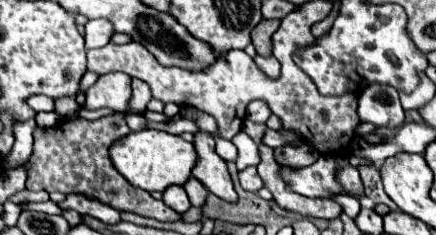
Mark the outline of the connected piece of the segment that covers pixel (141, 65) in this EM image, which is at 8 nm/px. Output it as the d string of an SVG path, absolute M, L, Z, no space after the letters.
M108 43L106 47L100 49L90 49L88 51L88 71L94 71L98 75L110 73L112 69L124 71L130 77L138 77L146 81L152 89L152 97L162 101L162 103L176 103L180 107L196 107L216 119L218 133L216 137L222 139L232 139L238 129L242 127L242 121L246 117L246 105L252 99L262 99L268 103L274 115L282 119L284 129L294 129L298 131L308 145L318 149L322 155L346 155L348 145L354 137L354 127L360 123L356 119L356 95L342 95L342 97L326 97L316 91L316 85L300 71L300 67L290 61L288 49L282 49L282 65L284 71L282 75L274 81L268 79L248 57L244 51L230 49L222 55L208 71L202 73L192 73L176 67L162 67L148 49L144 49L140 43L126 43L126 45L114 45Z

